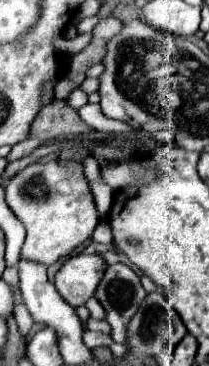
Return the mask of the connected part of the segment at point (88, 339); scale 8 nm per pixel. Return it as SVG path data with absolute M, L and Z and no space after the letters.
M85 330L85 332L83 332L83 344L85 344L89 350L93 350L93 348L97 348L97 346L109 346L111 342L113 342L113 340L107 338L105 334L91 332L91 330Z

